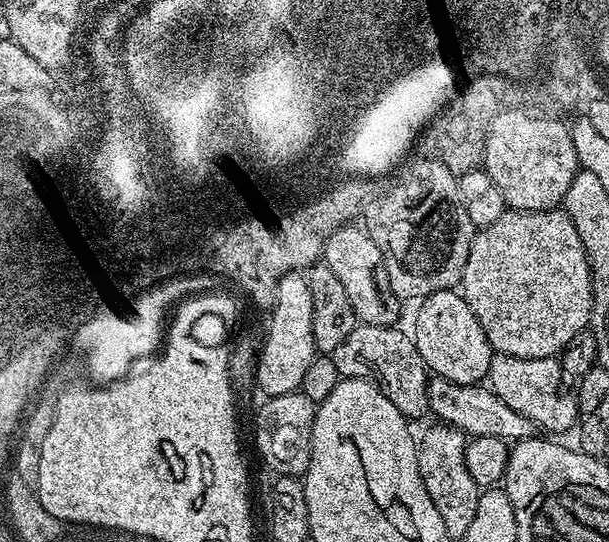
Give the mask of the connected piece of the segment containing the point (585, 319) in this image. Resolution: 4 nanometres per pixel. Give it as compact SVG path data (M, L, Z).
M508 208L496 222L482 227L471 239L461 293L473 316L477 316L494 353L522 358L553 358L562 355L577 332L588 329L593 301L591 284L591 263L566 210Z

